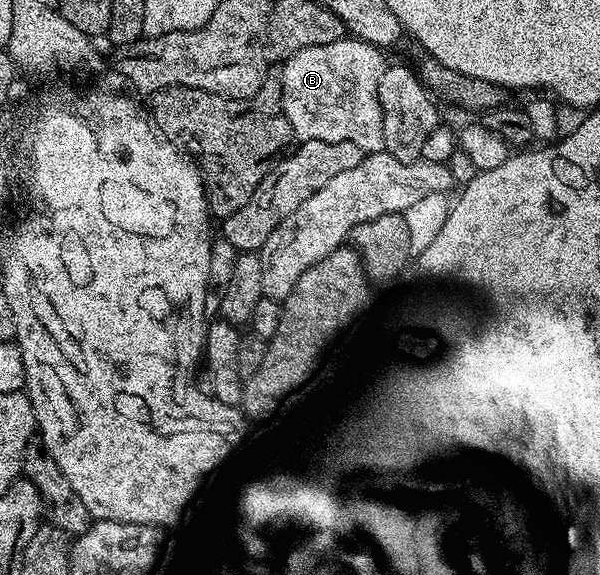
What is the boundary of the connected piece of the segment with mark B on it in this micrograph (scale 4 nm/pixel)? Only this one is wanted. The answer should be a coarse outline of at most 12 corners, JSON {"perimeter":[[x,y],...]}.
{"perimeter":[[354,36],[282,63],[296,139],[383,150],[388,59]]}

